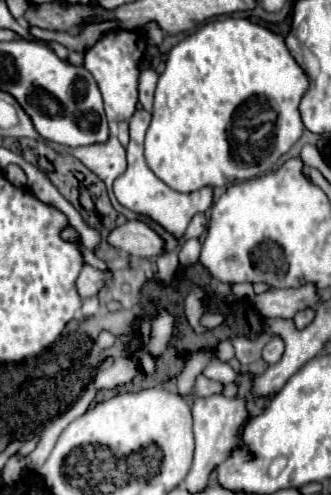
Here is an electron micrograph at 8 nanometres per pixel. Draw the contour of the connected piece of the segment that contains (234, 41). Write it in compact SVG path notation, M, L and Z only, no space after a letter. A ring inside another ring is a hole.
M220 16L197 28L197 34L183 38L171 52L165 64L165 72L159 76L155 90L153 120L145 136L145 160L149 168L159 176L169 188L177 192L195 192L203 186L227 186L231 182L241 182L253 176L265 174L305 132L299 102L309 88L305 70L295 62L285 46L285 38L253 24L245 18ZM253 96L265 98L269 108L275 112L273 138L269 154L265 158L237 160L233 158L233 148L229 142L229 128L237 108L251 100Z

